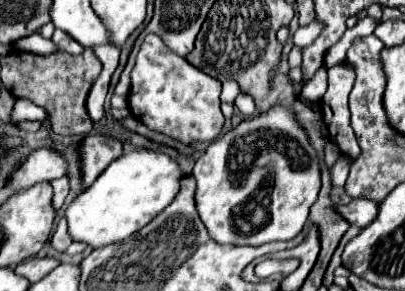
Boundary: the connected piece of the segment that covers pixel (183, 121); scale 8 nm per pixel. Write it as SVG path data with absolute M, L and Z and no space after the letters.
M147 34L137 54L131 72L129 108L135 118L157 132L171 134L185 144L211 142L223 128L221 114L221 82L213 80L199 68L191 66L183 56L177 56L157 34Z

